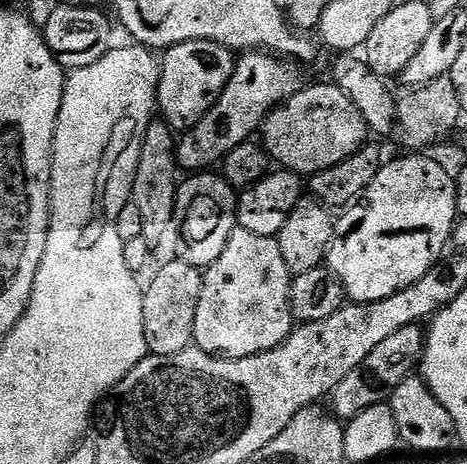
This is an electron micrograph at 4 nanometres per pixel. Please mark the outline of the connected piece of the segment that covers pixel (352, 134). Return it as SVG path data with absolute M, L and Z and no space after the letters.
M307 84L296 96L288 99L276 109L271 109L261 136L266 136L264 148L283 170L299 175L313 175L345 157L352 156L368 141L368 130L364 115L352 103L349 95L339 89L337 84Z

